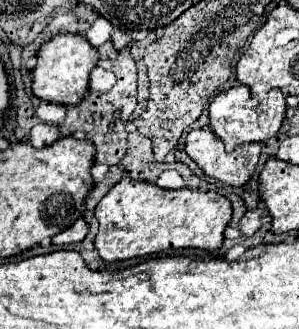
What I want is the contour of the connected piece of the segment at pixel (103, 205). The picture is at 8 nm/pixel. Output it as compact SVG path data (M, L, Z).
M124 177L98 203L96 219L100 221L100 229L94 245L100 257L110 263L166 249L216 251L222 247L224 229L232 219L232 207L226 197L214 191L168 191Z

